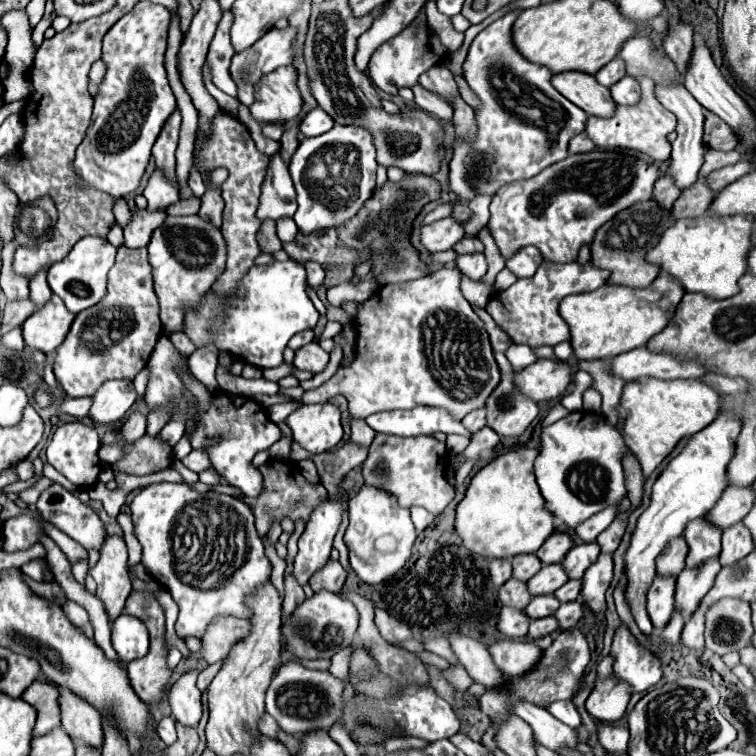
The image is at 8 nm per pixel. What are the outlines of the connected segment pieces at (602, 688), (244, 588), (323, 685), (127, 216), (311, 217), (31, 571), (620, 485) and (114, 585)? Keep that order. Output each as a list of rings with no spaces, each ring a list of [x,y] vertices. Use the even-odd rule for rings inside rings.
[[[616,677],[596,679],[594,689],[586,701],[586,709],[600,721],[614,723],[626,713],[632,693],[634,691]]]
[[[154,483],[140,489],[130,503],[134,535],[142,545],[142,563],[150,571],[152,579],[166,587],[180,607],[176,621],[178,637],[200,637],[216,615],[250,617],[250,609],[244,605],[244,597],[250,595],[260,583],[266,583],[272,573],[272,565],[264,555],[264,545],[254,527],[252,509],[234,497],[218,493],[198,493],[188,483]]]
[[[286,661],[278,667],[266,691],[266,713],[270,713],[286,733],[306,733],[322,727],[330,729],[334,721],[346,715],[342,713],[342,689],[344,683],[328,671],[312,671],[302,667],[298,661]]]
[[[116,198],[113,213],[115,215],[117,223],[122,227],[126,227],[130,222],[132,217],[131,210],[126,202],[126,200],[122,198]]]
[[[334,125],[318,137],[300,141],[290,159],[290,175],[296,187],[298,209],[294,221],[304,234],[316,229],[340,227],[346,219],[356,215],[376,187],[376,147],[372,135],[356,125]]]
[[[34,559],[34,561],[26,563],[24,567],[20,567],[22,573],[26,573],[28,577],[32,577],[36,581],[44,581],[44,569],[48,569],[48,563],[44,559]]]
[[[574,411],[542,429],[542,449],[536,457],[536,481],[546,509],[566,527],[574,529],[608,505],[620,503],[626,495],[622,455],[628,449],[620,431],[590,411]]]
[[[108,537],[106,545],[100,551],[100,561],[90,569],[90,575],[98,583],[96,597],[104,603],[110,621],[124,611],[124,603],[132,591],[126,563],[128,551],[124,539]]]

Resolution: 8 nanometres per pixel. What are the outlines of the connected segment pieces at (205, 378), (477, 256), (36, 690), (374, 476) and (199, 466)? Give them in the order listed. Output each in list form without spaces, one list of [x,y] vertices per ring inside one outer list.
[[[208,345],[208,347],[202,347],[202,349],[196,349],[190,357],[188,357],[188,365],[190,365],[190,371],[192,375],[204,383],[204,387],[212,393],[212,391],[218,391],[218,383],[216,383],[216,377],[214,377],[214,371],[216,371],[216,365],[218,365],[218,349],[214,345]]]
[[[464,253],[456,259],[458,263],[458,269],[462,273],[466,273],[470,279],[474,281],[480,281],[486,273],[486,259],[484,259],[484,253]]]
[[[36,681],[24,691],[22,699],[36,707],[36,725],[34,725],[34,735],[46,735],[54,727],[60,725],[60,709],[58,709],[58,691],[50,683]]]
[[[376,433],[368,459],[362,465],[364,483],[380,487],[398,499],[402,507],[420,505],[434,515],[440,515],[444,507],[454,499],[454,487],[446,481],[446,449],[444,443],[436,441],[430,435],[416,437],[398,437],[398,435],[380,435]]]
[[[200,449],[188,453],[188,455],[182,459],[182,463],[184,463],[184,467],[188,467],[188,469],[192,469],[192,471],[196,471],[196,473],[200,473],[200,471],[204,471],[204,469],[210,467],[208,453],[206,453],[206,451],[200,451]]]

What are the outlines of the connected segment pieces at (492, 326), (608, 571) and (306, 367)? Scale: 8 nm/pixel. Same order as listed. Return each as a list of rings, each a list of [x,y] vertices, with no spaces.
[[[474,305],[474,311],[480,315],[480,319],[482,319],[484,325],[486,325],[486,331],[488,331],[488,335],[490,335],[490,343],[492,343],[492,349],[504,353],[504,351],[508,349],[508,345],[510,345],[510,337],[496,325],[496,321],[490,317],[490,313],[488,313],[486,309]]]
[[[600,555],[598,561],[588,567],[582,577],[582,605],[588,607],[594,615],[604,611],[604,593],[612,581],[612,555]]]
[[[312,341],[312,343],[308,343],[308,345],[304,345],[304,347],[300,347],[300,349],[296,351],[292,365],[294,365],[296,369],[300,369],[300,371],[320,373],[320,371],[326,367],[328,357],[330,357],[330,355],[328,355],[316,341]]]

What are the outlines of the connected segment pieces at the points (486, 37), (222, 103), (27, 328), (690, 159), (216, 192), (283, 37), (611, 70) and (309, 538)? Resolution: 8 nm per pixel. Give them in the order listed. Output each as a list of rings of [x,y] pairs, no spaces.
[[[518,11],[504,15],[502,19],[496,19],[490,23],[484,31],[476,35],[476,39],[470,45],[470,53],[464,61],[464,79],[468,85],[476,91],[476,95],[482,99],[482,109],[476,111],[476,121],[478,121],[478,137],[474,145],[466,145],[464,141],[456,139],[454,143],[454,157],[450,161],[450,189],[464,201],[468,203],[474,195],[488,193],[494,195],[504,183],[510,181],[520,181],[520,179],[530,179],[538,175],[542,169],[548,165],[562,161],[568,157],[568,141],[584,131],[584,123],[588,115],[570,103],[566,97],[562,97],[550,83],[552,75],[546,67],[534,65],[526,61],[514,47],[512,43],[512,23],[516,21]]]
[[[204,63],[204,67],[202,67],[202,79],[204,79],[204,85],[206,85],[206,89],[216,99],[219,107],[226,112],[230,112],[231,115],[238,118],[238,107],[240,104],[239,101],[236,98],[226,95],[226,93],[219,90],[212,83],[212,77],[210,77],[210,67],[208,67],[208,63]]]
[[[52,295],[52,299],[40,311],[32,313],[24,321],[22,325],[24,341],[28,347],[50,355],[64,341],[72,321],[74,321],[74,313],[70,313],[64,307],[58,295]]]
[[[674,83],[674,85],[656,85],[654,89],[656,99],[676,115],[678,119],[678,127],[676,127],[676,141],[672,143],[672,157],[668,163],[668,173],[672,175],[676,187],[680,187],[680,191],[692,187],[692,183],[696,183],[698,179],[698,171],[702,167],[704,161],[704,145],[702,145],[702,125],[704,125],[704,107],[700,103],[696,103],[696,99],[692,99],[690,91],[682,85],[682,83]]]
[[[206,189],[206,193],[202,195],[202,205],[200,205],[200,211],[198,215],[202,219],[208,219],[212,221],[212,225],[220,227],[222,225],[222,209],[224,209],[224,201],[220,197],[220,189]]]
[[[272,27],[272,31],[262,35],[248,51],[240,51],[232,57],[230,73],[234,79],[242,79],[238,85],[238,99],[244,105],[254,103],[252,79],[260,79],[282,65],[292,65],[292,43],[296,43],[296,27]]]
[[[616,57],[616,59],[612,59],[610,63],[606,63],[594,77],[596,77],[596,81],[598,81],[600,85],[610,87],[610,85],[618,83],[624,75],[626,75],[626,71],[624,71],[624,63],[622,63],[622,59]]]
[[[346,475],[338,487],[340,487],[340,493],[338,495],[334,495],[334,497],[328,495],[328,499],[324,499],[324,503],[320,503],[320,507],[316,507],[316,511],[312,511],[312,515],[310,515],[310,519],[306,523],[306,529],[304,529],[304,533],[298,539],[298,555],[294,559],[294,575],[296,575],[296,579],[298,579],[300,585],[308,583],[308,579],[320,567],[324,567],[324,563],[328,561],[330,551],[332,551],[334,535],[336,535],[336,531],[340,527],[340,521],[342,521],[344,511],[348,509],[348,499],[350,499],[350,491],[354,487],[354,479],[350,479]]]

